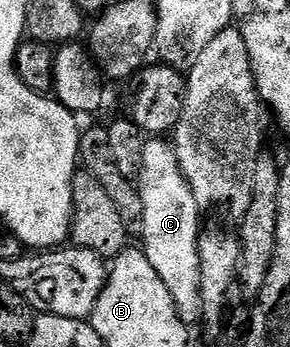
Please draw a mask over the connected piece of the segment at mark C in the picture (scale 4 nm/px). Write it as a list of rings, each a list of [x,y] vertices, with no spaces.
[[[157,137],[146,140],[142,165],[137,180],[143,203],[143,217],[139,225],[143,235],[141,248],[169,289],[182,321],[193,327],[204,318],[200,248],[203,226],[199,223],[201,210],[198,200],[178,165],[178,157],[166,140]]]

